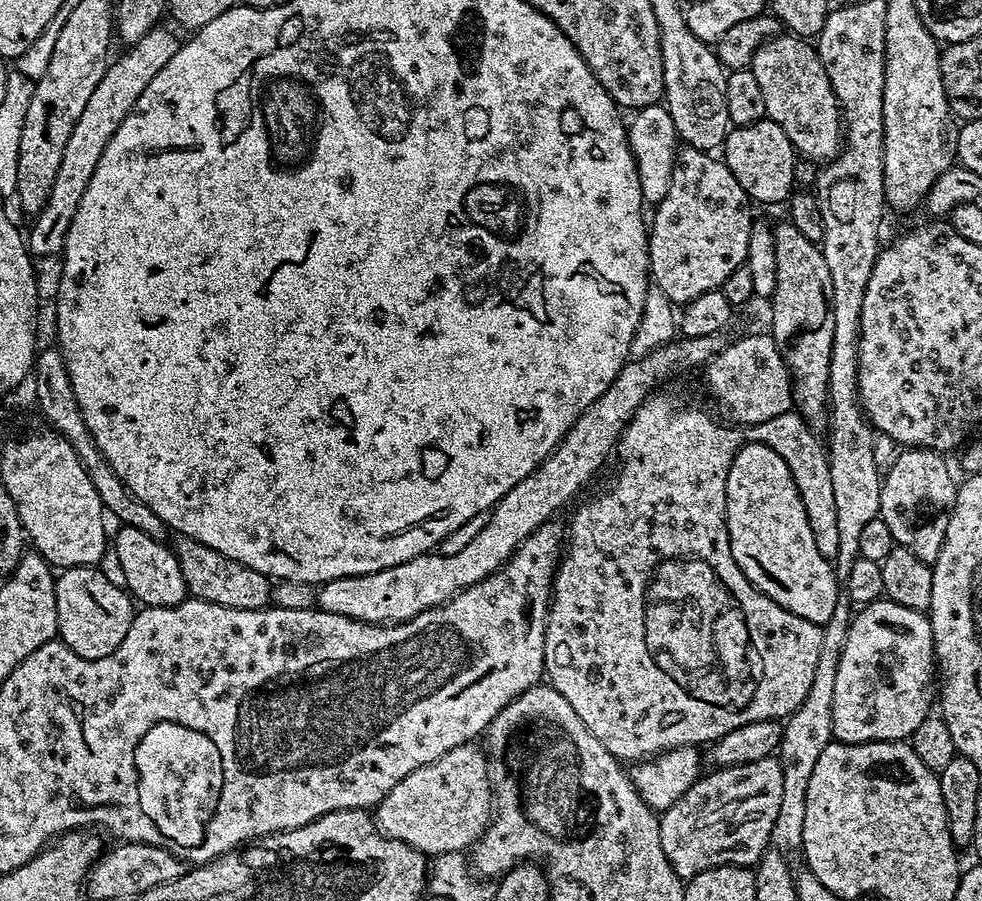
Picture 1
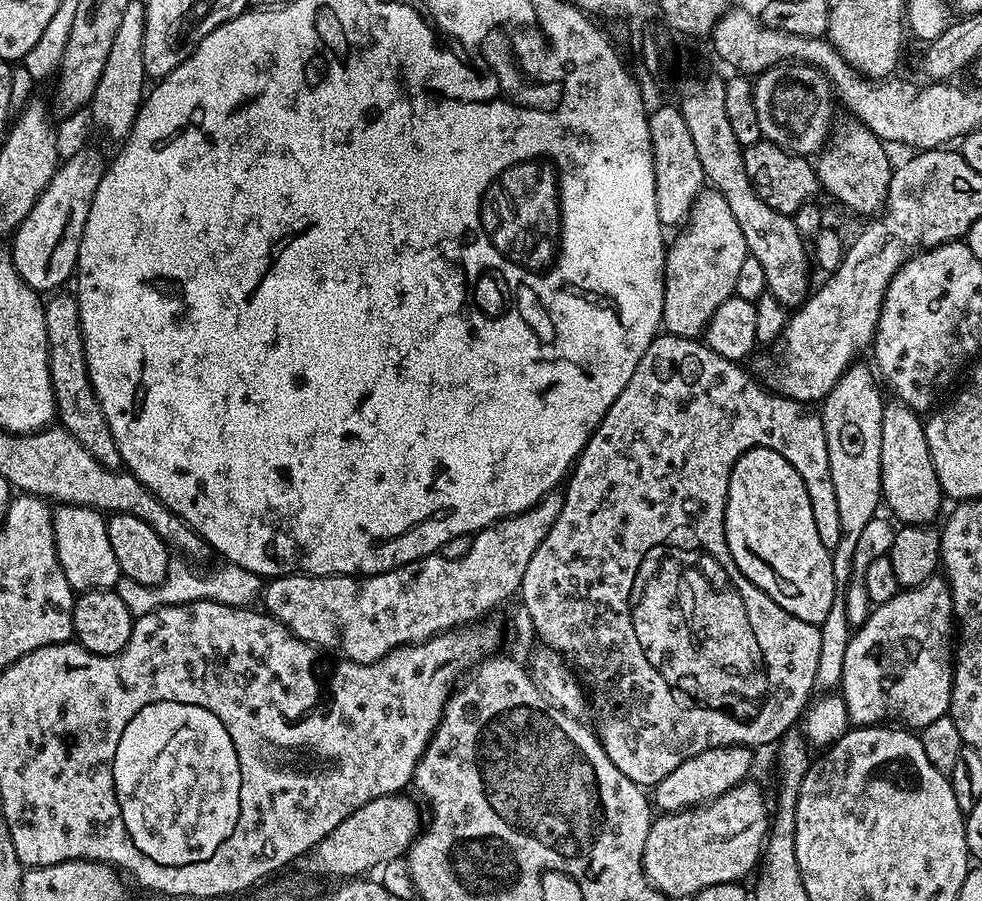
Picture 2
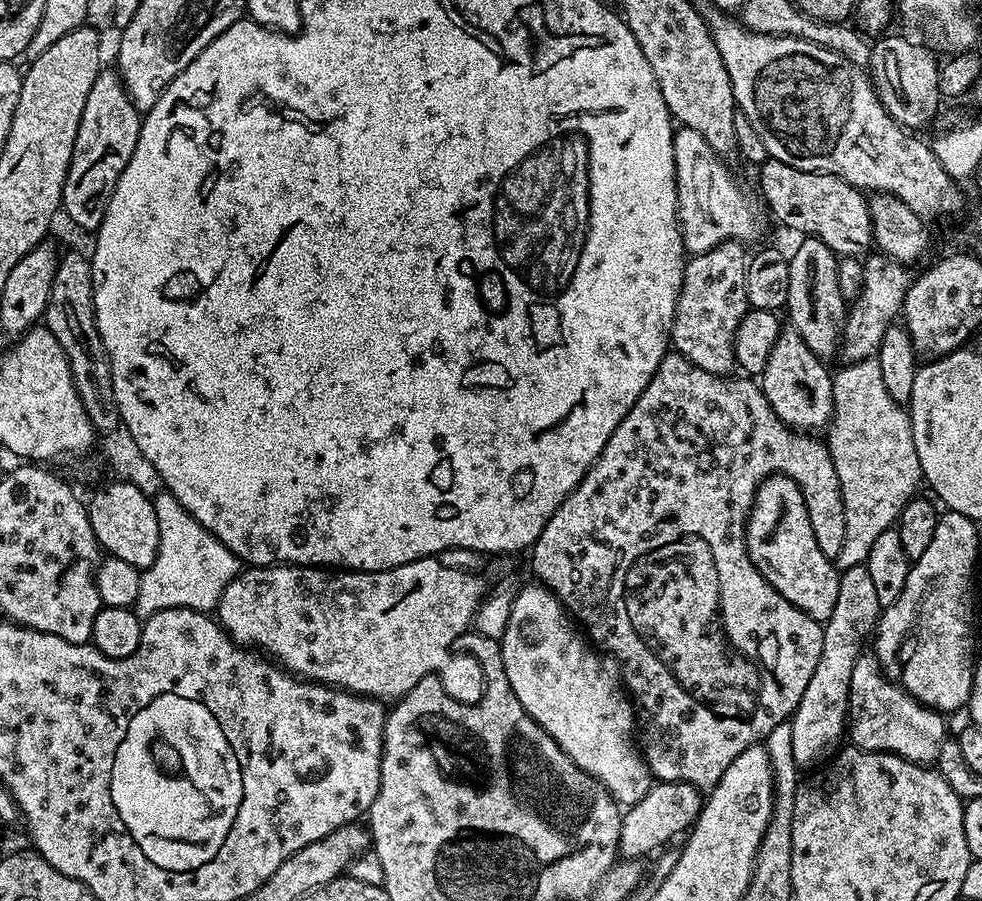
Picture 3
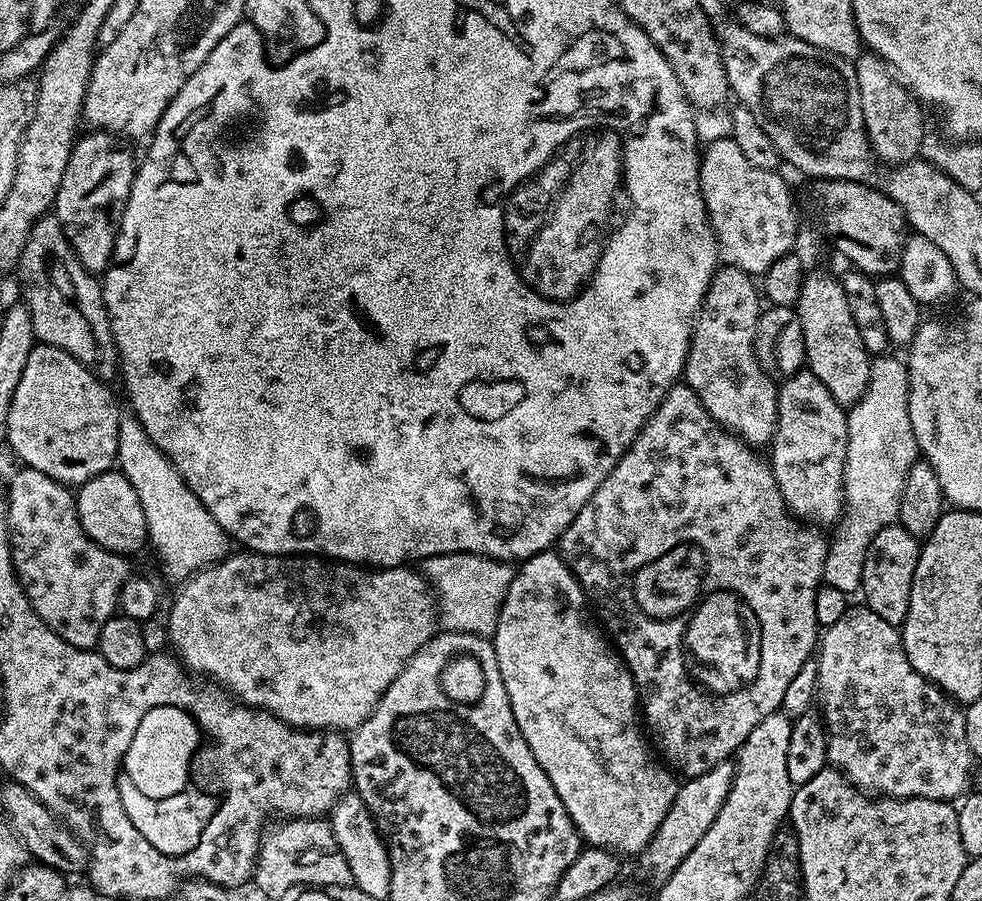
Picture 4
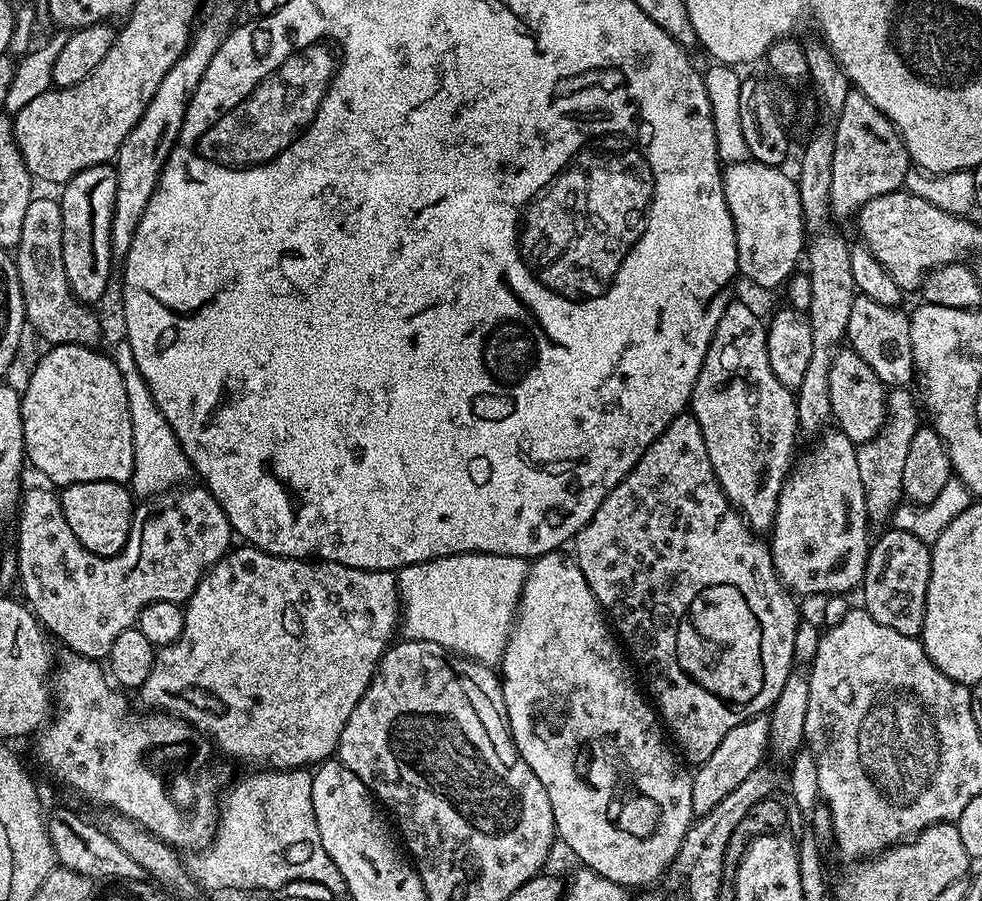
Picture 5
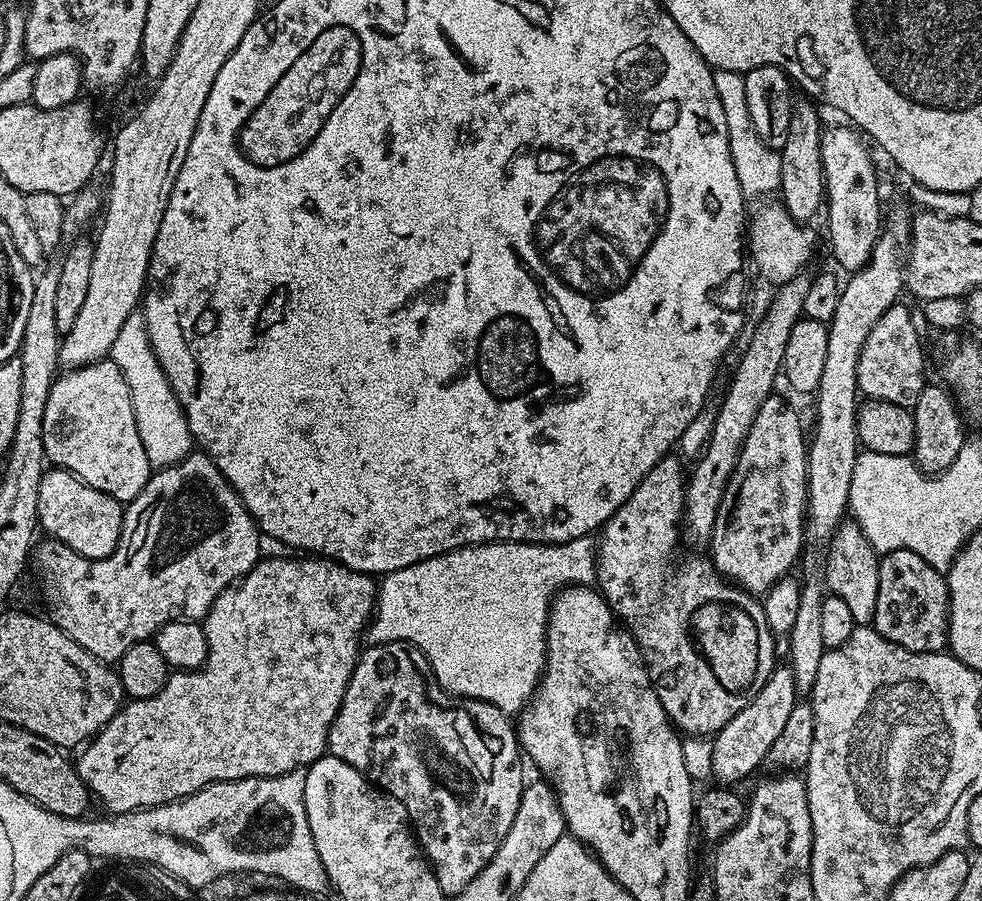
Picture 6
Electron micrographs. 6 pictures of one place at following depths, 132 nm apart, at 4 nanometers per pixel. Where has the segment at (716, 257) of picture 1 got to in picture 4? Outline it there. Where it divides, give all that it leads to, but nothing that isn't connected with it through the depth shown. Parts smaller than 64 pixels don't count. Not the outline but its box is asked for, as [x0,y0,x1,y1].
[682,267,778,446]

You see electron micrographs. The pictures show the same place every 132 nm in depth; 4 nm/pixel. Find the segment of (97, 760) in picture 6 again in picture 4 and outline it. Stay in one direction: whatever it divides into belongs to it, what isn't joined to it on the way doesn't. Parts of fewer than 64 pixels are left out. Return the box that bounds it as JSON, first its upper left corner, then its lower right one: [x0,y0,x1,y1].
[168,550,438,730]

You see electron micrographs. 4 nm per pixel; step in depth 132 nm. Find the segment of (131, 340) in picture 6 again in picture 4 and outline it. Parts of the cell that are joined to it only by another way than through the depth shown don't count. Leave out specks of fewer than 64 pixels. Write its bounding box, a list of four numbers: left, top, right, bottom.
[116,414,230,582]

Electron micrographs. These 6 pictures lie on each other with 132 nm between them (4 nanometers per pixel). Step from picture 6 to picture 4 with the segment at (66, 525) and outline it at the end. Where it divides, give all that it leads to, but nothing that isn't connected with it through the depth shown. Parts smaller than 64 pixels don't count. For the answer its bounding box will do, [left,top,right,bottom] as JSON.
[75,470,148,554]

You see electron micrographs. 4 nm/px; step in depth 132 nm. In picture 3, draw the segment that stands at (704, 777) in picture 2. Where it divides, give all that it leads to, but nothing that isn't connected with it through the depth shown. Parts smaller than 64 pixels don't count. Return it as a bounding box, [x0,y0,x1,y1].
[619,780,702,860]

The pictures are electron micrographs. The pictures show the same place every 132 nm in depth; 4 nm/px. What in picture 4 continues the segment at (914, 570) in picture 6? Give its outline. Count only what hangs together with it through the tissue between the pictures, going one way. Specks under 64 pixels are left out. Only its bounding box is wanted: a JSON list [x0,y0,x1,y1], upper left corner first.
[860,523,921,626]

